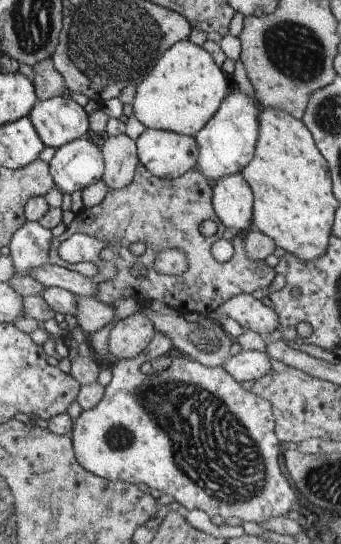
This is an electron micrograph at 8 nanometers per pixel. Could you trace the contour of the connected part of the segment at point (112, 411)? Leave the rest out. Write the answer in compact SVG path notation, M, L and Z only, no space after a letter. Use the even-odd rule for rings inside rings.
M134 298L116 300L114 306L114 322L90 335L94 353L104 360L114 362L113 378L105 387L102 400L96 404L96 408L83 410L82 414L73 420L70 438L78 464L111 481L144 483L151 490L156 489L162 494L172 496L175 506L182 504L189 511L198 508L210 517L222 516L224 519L239 519L240 522L256 522L258 525L271 518L287 517L294 508L296 494L278 464L282 446L275 433L272 404L250 389L242 388L239 382L228 376L228 372L224 372L222 366L202 366L200 362L188 356L176 356L170 368L150 376L138 370L140 358L118 360L108 352L108 334L117 321L133 316L141 307Z

